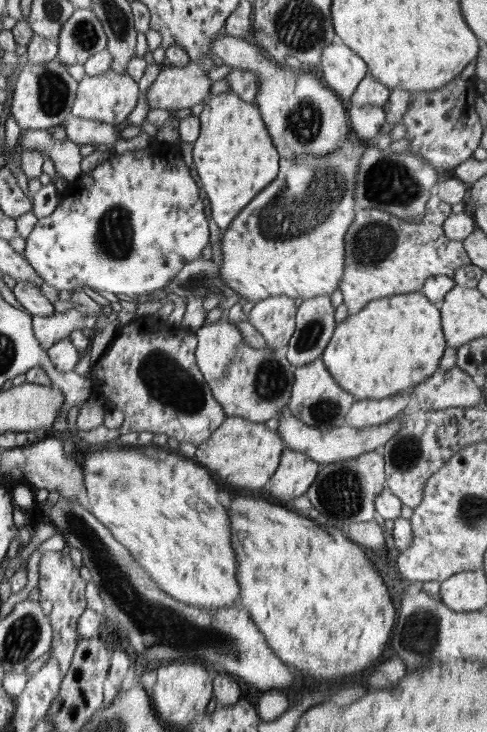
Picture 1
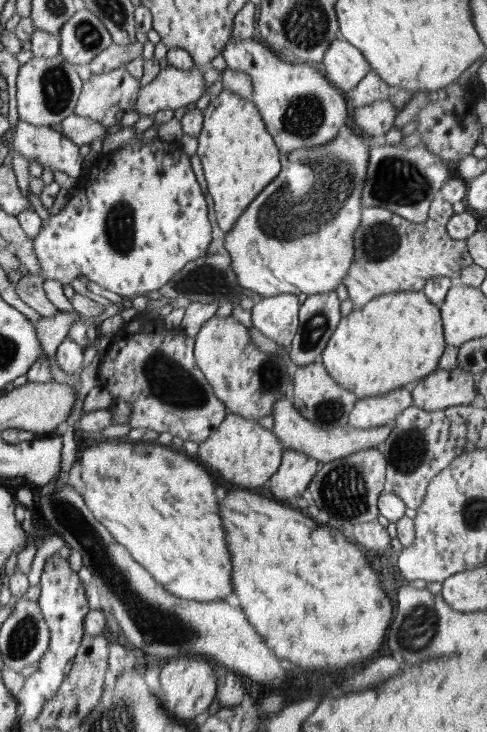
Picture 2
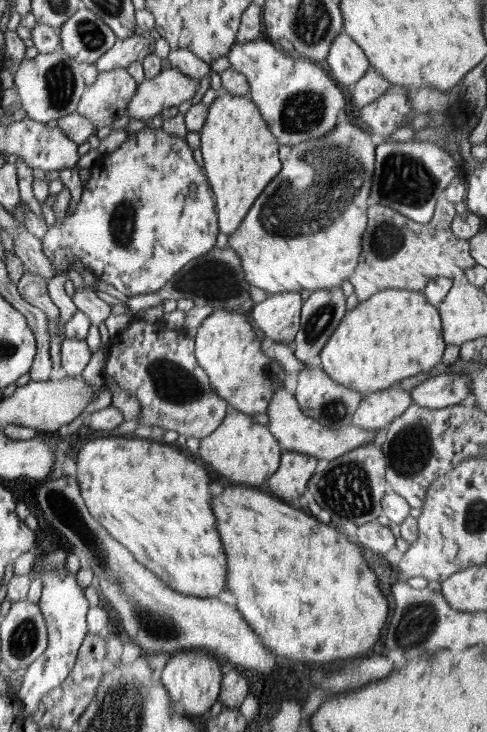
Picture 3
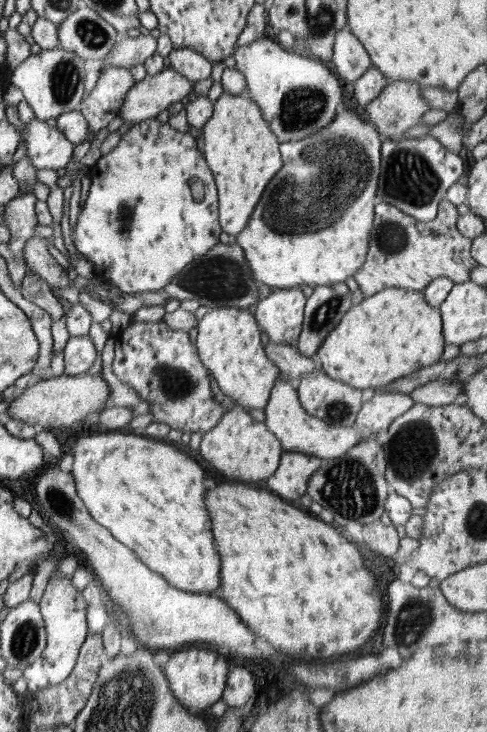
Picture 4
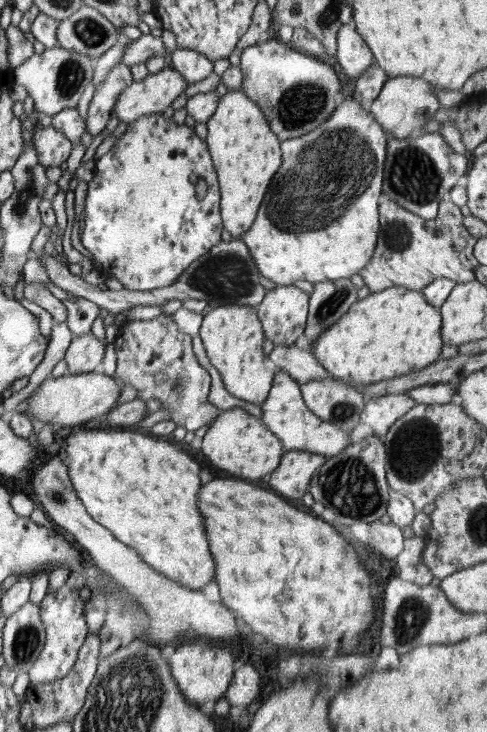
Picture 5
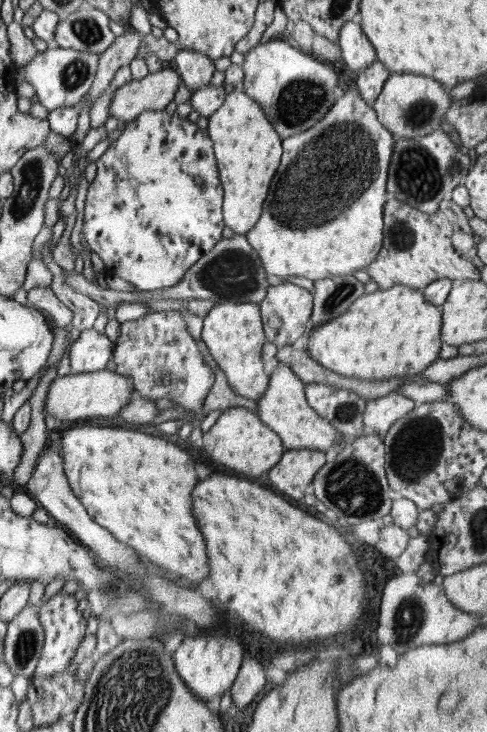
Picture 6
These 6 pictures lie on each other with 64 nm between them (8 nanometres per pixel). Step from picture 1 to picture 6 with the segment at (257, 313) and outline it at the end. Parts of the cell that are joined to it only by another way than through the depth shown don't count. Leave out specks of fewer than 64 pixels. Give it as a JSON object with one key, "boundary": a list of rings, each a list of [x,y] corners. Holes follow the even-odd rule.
{"boundary":[[[290,282],[269,286],[264,300],[258,300],[261,308],[263,331],[268,342],[277,347],[292,345],[304,332],[310,329],[311,314],[313,311],[313,294],[291,284]]]}

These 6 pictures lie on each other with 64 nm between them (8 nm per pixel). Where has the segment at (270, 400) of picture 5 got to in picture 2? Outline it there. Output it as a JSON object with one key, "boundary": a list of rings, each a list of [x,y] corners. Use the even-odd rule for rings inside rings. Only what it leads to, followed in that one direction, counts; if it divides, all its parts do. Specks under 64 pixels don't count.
{"boundary":[[[280,397],[273,406],[274,428],[273,433],[279,438],[281,447],[284,450],[294,450],[307,454],[315,458],[320,463],[329,463],[347,456],[360,452],[360,450],[376,448],[383,443],[394,429],[394,422],[380,427],[370,429],[358,429],[354,426],[344,426],[332,431],[325,431],[306,421],[306,418],[294,408],[294,405],[287,397]]]}

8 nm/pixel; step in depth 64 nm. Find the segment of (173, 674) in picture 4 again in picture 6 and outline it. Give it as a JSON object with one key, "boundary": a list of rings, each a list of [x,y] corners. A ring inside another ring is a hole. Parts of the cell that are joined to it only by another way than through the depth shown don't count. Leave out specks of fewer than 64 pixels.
{"boundary":[[[200,632],[185,638],[172,656],[179,677],[186,688],[197,697],[204,699],[210,710],[218,712],[221,697],[232,689],[244,659],[244,644],[240,638],[226,634],[226,632]]]}

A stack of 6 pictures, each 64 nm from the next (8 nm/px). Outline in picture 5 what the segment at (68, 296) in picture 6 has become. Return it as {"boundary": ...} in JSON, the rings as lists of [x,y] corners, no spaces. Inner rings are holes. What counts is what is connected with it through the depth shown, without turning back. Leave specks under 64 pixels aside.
{"boundary":[[[82,297],[65,299],[63,303],[69,312],[66,324],[72,334],[80,336],[90,333],[93,322],[99,317],[101,308],[96,303]]]}

